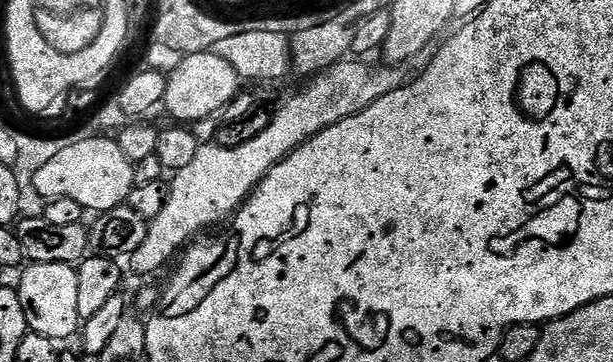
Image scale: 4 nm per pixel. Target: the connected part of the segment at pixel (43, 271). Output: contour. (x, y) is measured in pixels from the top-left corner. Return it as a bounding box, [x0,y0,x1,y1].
[16,263,83,341]

